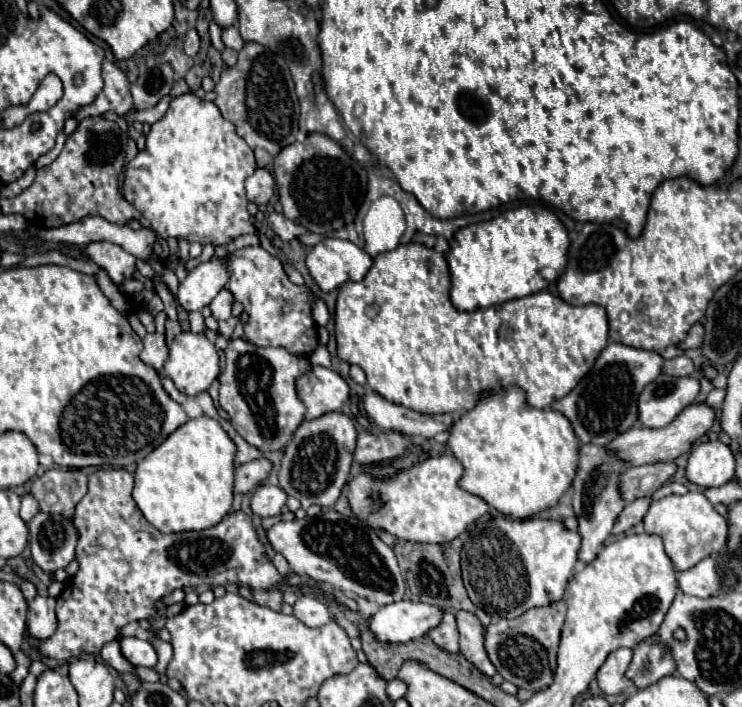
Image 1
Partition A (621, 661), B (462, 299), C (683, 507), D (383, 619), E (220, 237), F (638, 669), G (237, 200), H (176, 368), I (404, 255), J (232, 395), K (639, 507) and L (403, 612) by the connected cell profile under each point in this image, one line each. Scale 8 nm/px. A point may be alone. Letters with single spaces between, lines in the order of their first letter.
A
B
C
D L
E G
F
H
I
J
K

